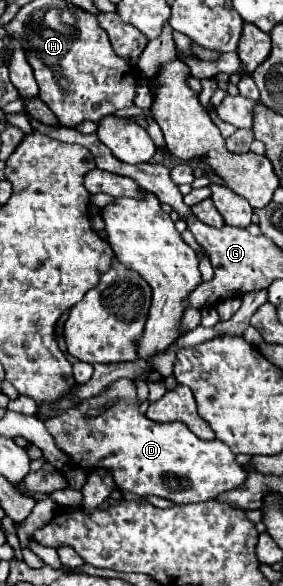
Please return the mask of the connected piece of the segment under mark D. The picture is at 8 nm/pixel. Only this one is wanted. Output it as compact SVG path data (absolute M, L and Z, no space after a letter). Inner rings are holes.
M130 378L116 380L98 396L44 418L44 426L76 468L84 466L90 472L108 470L120 490L138 496L160 496L176 504L204 502L246 480L244 468L236 464L230 448L218 438L202 440L182 422L160 424L146 418L140 412L136 384ZM86 410L96 410L98 414L86 416Z

